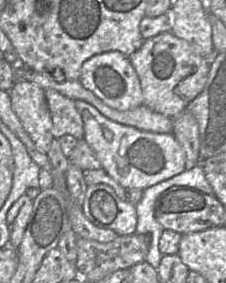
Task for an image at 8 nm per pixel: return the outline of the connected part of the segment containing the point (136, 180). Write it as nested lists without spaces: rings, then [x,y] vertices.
[[[76,100],[75,105],[83,120],[83,140],[95,153],[101,168],[123,187],[144,190],[185,171],[185,152],[172,132],[141,131],[106,118],[85,101]]]

